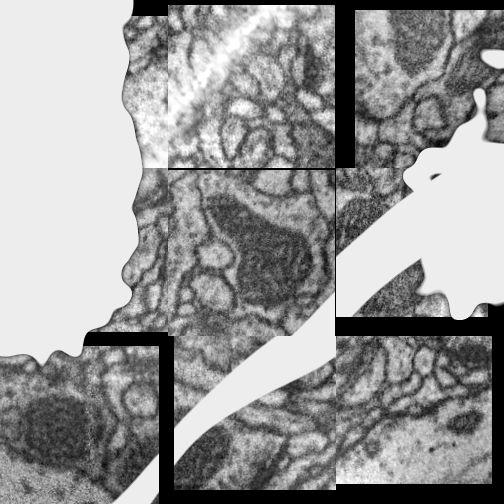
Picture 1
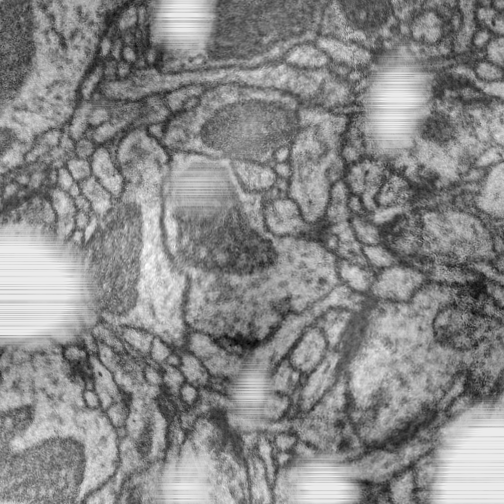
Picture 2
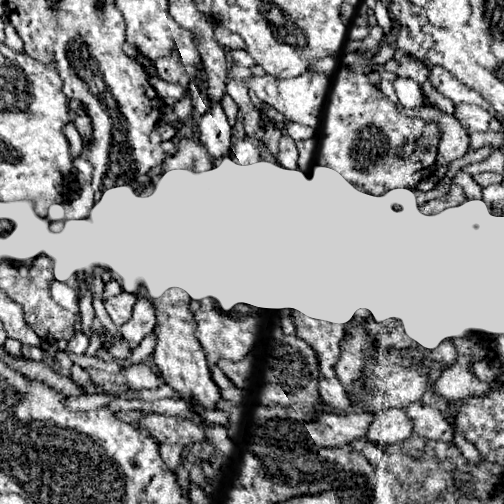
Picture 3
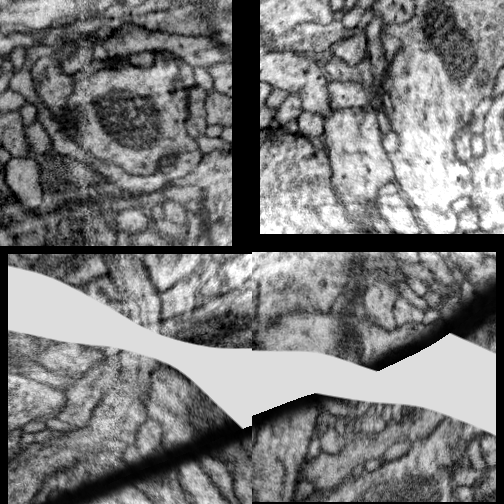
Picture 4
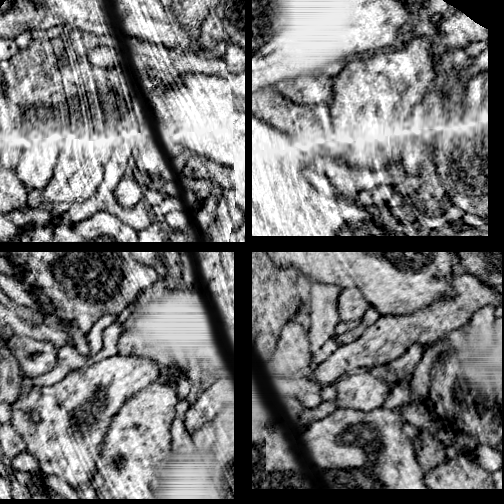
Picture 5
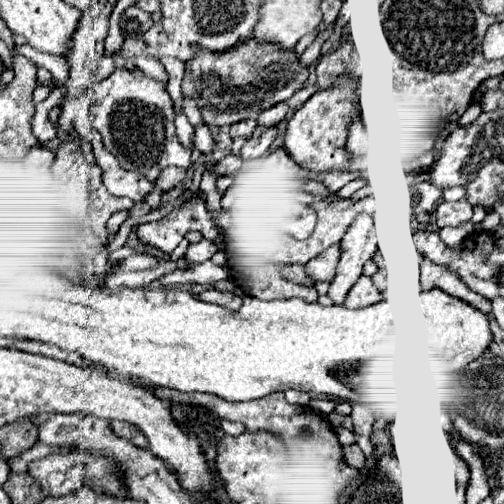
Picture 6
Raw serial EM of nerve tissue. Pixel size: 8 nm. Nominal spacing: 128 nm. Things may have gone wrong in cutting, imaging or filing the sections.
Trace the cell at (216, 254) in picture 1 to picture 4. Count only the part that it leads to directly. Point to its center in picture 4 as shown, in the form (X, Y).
(173, 211)

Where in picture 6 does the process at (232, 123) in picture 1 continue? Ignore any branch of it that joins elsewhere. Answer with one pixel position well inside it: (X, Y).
(234, 85)

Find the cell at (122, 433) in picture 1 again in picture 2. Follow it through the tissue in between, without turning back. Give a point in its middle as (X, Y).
(350, 54)

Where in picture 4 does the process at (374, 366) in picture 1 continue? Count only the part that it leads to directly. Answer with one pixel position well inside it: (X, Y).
(379, 301)

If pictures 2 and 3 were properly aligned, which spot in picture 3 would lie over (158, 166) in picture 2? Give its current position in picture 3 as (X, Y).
(193, 332)

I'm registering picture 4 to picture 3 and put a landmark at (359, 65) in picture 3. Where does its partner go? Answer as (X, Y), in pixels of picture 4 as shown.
(139, 42)

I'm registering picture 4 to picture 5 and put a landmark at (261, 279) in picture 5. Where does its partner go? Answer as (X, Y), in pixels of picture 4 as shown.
(310, 256)

